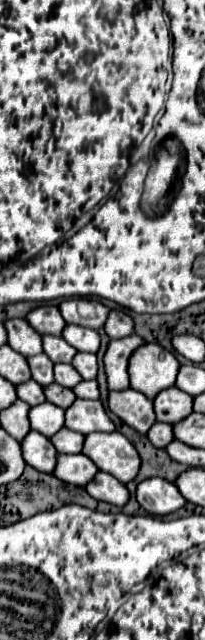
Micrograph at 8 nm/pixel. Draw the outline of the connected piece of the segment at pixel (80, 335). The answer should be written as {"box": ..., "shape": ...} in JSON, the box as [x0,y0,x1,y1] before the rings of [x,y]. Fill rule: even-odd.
{"box":[61,325,99,353],"shape":[[[65,325],[65,331],[61,335],[77,351],[97,353],[97,349],[99,349],[99,333],[95,329],[77,327],[77,325]],[[91,347],[95,347],[95,349],[91,349]]]}

